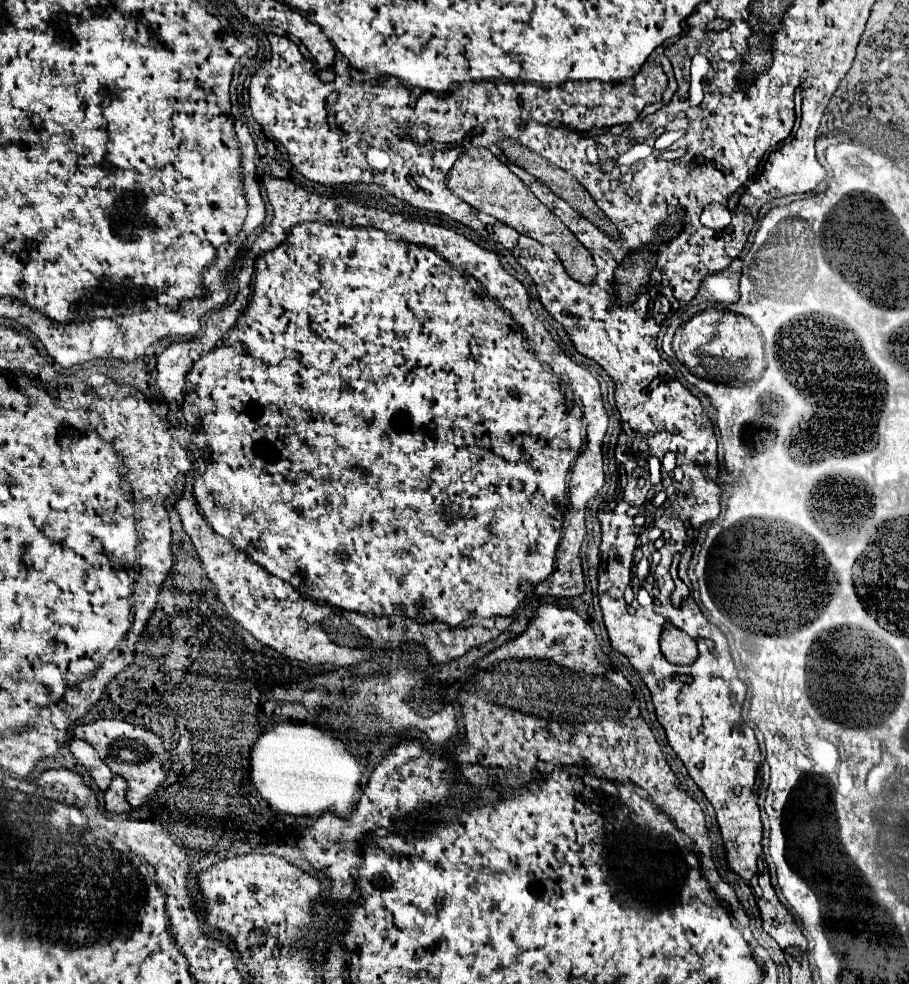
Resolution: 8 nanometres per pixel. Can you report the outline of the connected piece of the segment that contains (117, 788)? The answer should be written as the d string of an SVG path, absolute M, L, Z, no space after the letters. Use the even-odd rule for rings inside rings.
M113 776L109 788L103 792L105 810L109 814L123 814L123 812L131 810L131 806L125 800L125 786L127 786L127 782L121 776Z

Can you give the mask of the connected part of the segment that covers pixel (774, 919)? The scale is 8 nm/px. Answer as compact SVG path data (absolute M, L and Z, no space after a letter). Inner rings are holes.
M747 882L757 898L757 906L761 910L763 930L781 946L781 950L789 952L793 948L799 948L805 952L807 940L799 926L795 926L793 916L789 910L779 902L771 882Z

